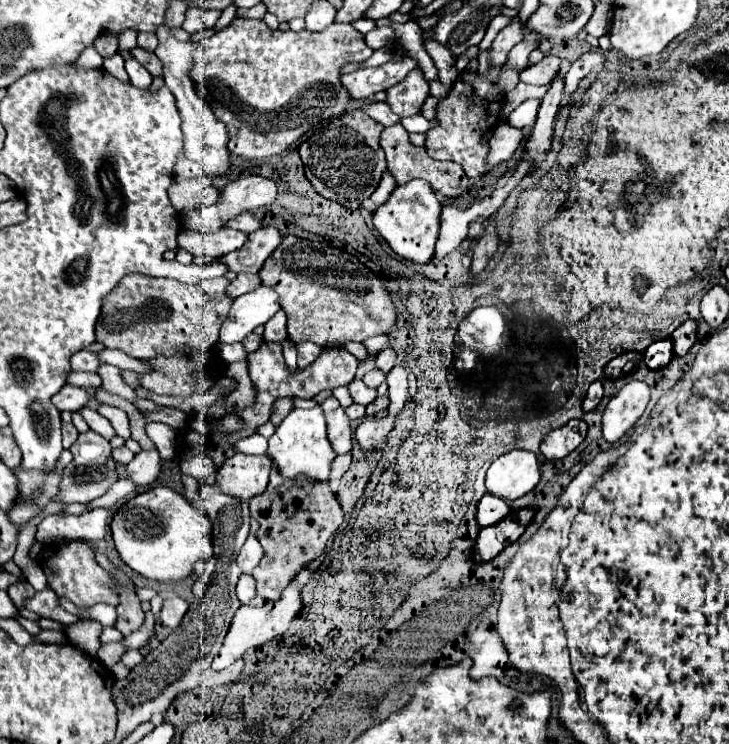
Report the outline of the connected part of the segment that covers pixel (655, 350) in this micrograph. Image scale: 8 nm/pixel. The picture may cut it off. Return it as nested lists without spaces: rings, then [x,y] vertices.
[[[671,338],[653,342],[653,344],[647,346],[647,350],[645,350],[645,364],[647,364],[651,370],[659,370],[659,368],[667,366],[667,364],[671,362],[671,358],[673,358]]]

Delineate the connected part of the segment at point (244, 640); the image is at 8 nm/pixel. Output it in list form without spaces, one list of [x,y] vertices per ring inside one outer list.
[[[293,580],[293,582],[283,590],[281,598],[275,600],[275,602],[265,602],[265,604],[259,606],[259,608],[257,608],[257,606],[241,606],[241,608],[235,612],[233,620],[231,620],[231,626],[229,626],[229,632],[227,632],[227,636],[225,636],[223,648],[221,648],[219,654],[213,658],[211,670],[219,672],[219,670],[231,666],[235,660],[239,660],[239,658],[245,654],[245,650],[257,648],[257,646],[261,646],[261,644],[273,640],[273,638],[285,634],[287,628],[289,628],[289,624],[291,624],[291,620],[297,616],[299,610],[301,610],[301,590],[299,590],[297,580]]]

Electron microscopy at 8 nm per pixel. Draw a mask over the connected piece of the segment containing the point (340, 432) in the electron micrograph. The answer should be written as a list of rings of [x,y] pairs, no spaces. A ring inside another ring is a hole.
[[[337,408],[331,412],[325,412],[325,418],[327,418],[327,432],[333,444],[333,450],[337,454],[347,454],[353,448],[353,440],[351,440],[351,424],[345,410]]]

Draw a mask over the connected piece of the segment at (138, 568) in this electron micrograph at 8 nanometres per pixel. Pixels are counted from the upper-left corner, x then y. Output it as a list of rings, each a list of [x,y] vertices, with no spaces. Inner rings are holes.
[[[163,485],[149,488],[125,502],[111,520],[111,534],[119,558],[131,570],[159,582],[187,578],[201,558],[213,554],[209,520],[181,494]]]

